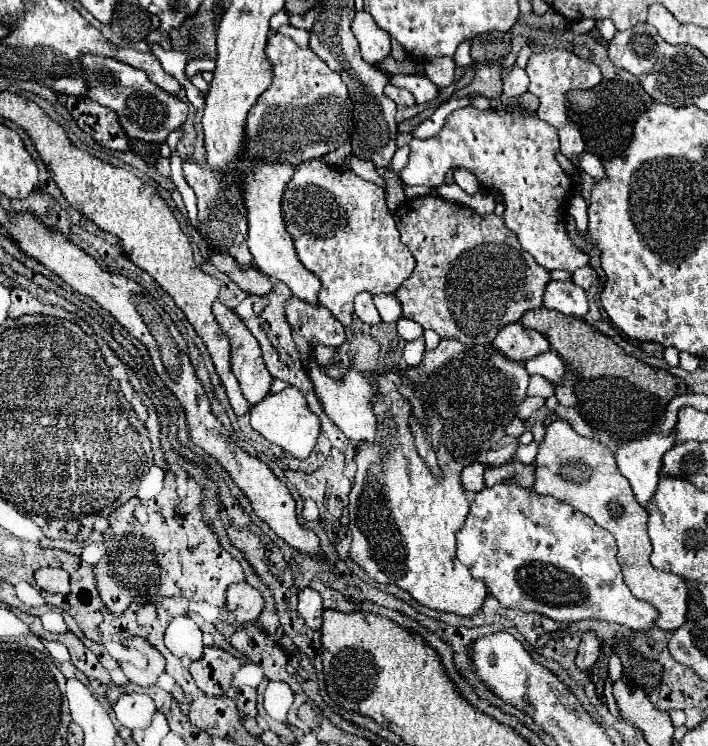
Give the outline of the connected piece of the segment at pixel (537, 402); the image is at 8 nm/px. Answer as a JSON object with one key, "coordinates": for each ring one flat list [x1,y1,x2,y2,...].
{"coordinates":[[528,397,526,403,518,407,518,417,520,417,520,419,532,417,534,413,538,413,538,411,544,407,544,403,546,403,546,399,540,399,540,397]]}

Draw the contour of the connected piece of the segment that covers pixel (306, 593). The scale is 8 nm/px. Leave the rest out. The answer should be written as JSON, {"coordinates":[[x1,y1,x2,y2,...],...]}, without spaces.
{"coordinates":[[312,587,302,589,298,595,298,613,304,617,304,621,310,629,320,629,322,627,322,613,324,613,322,595]]}

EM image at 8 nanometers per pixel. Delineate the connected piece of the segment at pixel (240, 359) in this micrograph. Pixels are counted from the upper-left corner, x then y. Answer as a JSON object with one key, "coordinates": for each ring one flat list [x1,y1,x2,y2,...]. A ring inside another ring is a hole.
{"coordinates":[[216,301,212,305,212,311,214,311,216,321,220,323,222,331,230,339,230,345,232,345,232,373,238,377,242,395,250,401,250,405,256,405,266,395,270,395,270,387,272,387,272,377,270,377,270,373,268,373,268,369,266,369,266,365,262,361,262,349,260,349,256,337,246,329,246,325,240,321,240,317,232,309,228,309,226,305]]}

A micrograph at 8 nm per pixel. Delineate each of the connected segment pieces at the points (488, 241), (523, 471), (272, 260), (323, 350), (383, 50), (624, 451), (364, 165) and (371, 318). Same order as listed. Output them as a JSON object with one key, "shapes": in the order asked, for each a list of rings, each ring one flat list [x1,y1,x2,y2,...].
{"shapes":[[[426,195,404,201,394,213,402,243,410,247,416,257,414,273,396,291,406,319,420,323,424,329,436,331,442,339,458,337,464,345,492,343,502,327,522,319,522,313,544,303,544,291,550,283,550,271,540,267,530,253,518,249,516,237,498,215,480,217,466,205,450,205,438,195]],[[510,461,500,467,488,467,486,469,486,487,492,487,496,483,516,483,522,487,534,485,534,465,524,465,520,461]],[[256,165,244,177,246,209,248,209,248,249,254,257,256,269,268,273,272,279,286,283,294,293,294,297,310,305,320,305,318,293,322,289,322,281,312,271,308,271,298,259,294,249,294,239,286,231,286,221,282,213,284,189,290,183,292,175,294,175,292,165]],[[314,345,314,355,316,355,316,361,318,361,320,365,332,365,332,363,334,363,334,359,332,359,334,349,332,349,332,347]],[[356,11,352,21,352,33,360,43,364,61,376,66,390,53,390,33,378,27,366,11]],[[672,431,670,435,650,433,648,437,620,443,614,453,618,469,630,481,634,497,640,505,646,505,656,489,662,455,676,445,674,435,676,431]],[[350,155,350,157,344,161,342,167,346,167,346,169,350,169,352,173,360,175,362,179,372,181,372,183,380,185,382,189,386,189,386,181,384,181,384,177,378,173,378,167,376,167,372,161,364,161,364,159,358,159,356,155]],[[360,293,354,301,354,313,360,321,368,323,368,325,376,325,380,323,380,315,372,303,372,295,370,293]]]}

